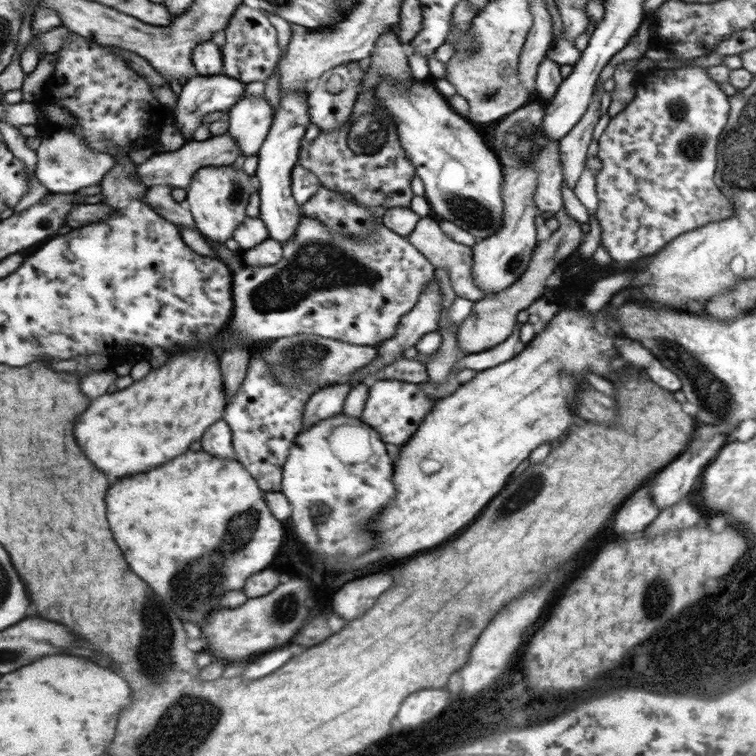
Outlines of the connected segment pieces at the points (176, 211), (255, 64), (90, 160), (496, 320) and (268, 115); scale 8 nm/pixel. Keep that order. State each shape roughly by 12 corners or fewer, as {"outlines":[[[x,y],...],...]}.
{"outlines":[[[154,186],[144,200],[178,226],[198,227],[191,206],[172,186]],[[244,3],[221,46],[225,76],[266,81],[280,62],[275,25]],[[65,129],[42,137],[38,178],[50,193],[102,185],[118,164]],[[562,206],[522,278],[474,301],[457,330],[464,354],[504,342],[575,255],[581,224]],[[244,96],[228,111],[227,132],[258,155],[273,126],[265,96]]]}

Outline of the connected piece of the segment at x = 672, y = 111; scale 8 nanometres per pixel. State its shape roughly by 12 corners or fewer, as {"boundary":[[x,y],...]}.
{"boundary":[[694,64],[635,74],[598,139],[614,263],[734,216],[726,92]]}

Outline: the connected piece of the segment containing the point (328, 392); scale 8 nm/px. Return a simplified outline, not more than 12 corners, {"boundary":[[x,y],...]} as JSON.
{"boundary":[[346,384],[316,390],[301,432],[343,412]]}

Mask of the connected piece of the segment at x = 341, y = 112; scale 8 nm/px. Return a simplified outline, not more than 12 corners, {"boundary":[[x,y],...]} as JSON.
{"boundary":[[336,66],[306,88],[311,124],[340,130],[353,114],[364,69]]}

